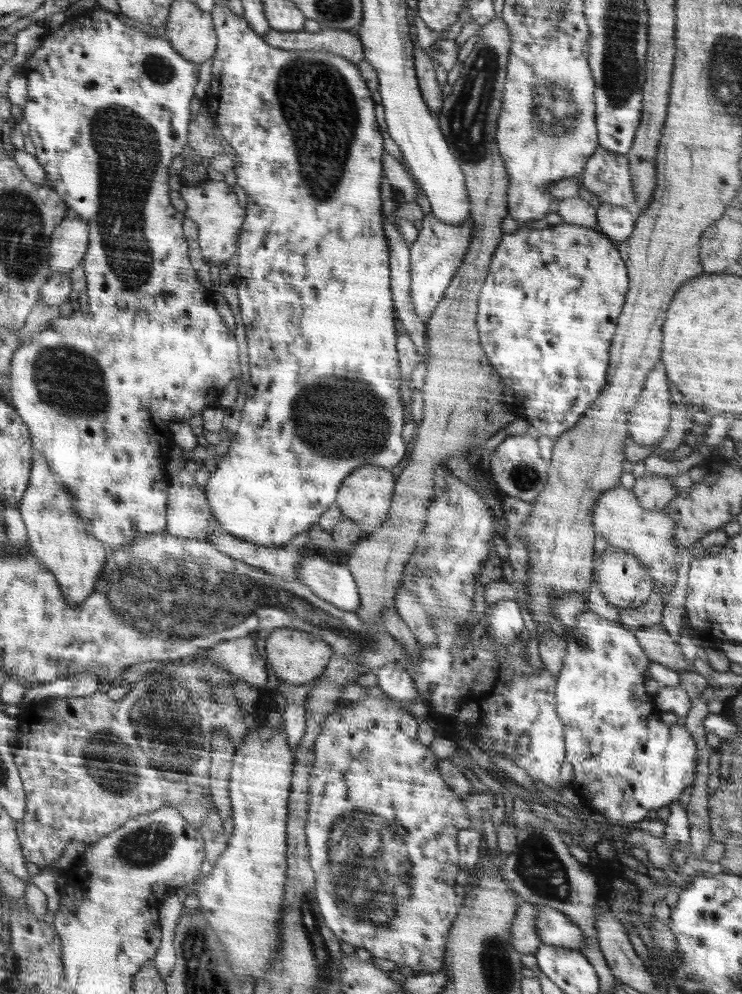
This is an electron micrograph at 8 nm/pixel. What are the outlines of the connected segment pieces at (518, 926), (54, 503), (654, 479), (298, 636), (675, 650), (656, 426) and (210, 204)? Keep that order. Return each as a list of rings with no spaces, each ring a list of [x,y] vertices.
[[[528,902],[522,903],[510,927],[511,943],[521,954],[534,955],[541,945],[536,928],[537,908]]]
[[[35,444],[33,457],[33,479],[20,508],[29,528],[29,548],[57,576],[73,607],[79,607],[97,591],[98,580],[108,564],[110,548],[91,535],[81,512],[75,507],[73,492],[58,480],[47,456]]]
[[[646,474],[635,480],[632,492],[635,492],[641,507],[651,511],[662,511],[668,507],[678,494],[678,488],[670,476]]]
[[[290,627],[274,629],[265,642],[265,652],[267,652],[267,661],[276,672],[278,680],[284,684],[294,684],[294,686],[317,680],[332,662],[334,655],[333,648],[322,640],[322,637]]]
[[[655,624],[637,630],[637,639],[652,662],[676,671],[692,671],[682,655],[679,645],[670,637],[664,625]]]
[[[658,364],[654,372],[650,372],[650,380],[646,380],[646,392],[638,399],[638,404],[630,411],[630,436],[636,444],[644,445],[647,450],[657,445],[661,438],[666,436],[671,422],[673,407],[670,406],[670,392],[668,392],[668,380],[666,380],[666,368],[664,364]]]
[[[208,180],[196,186],[183,185],[180,191],[189,204],[186,215],[199,225],[199,243],[204,258],[216,266],[226,264],[227,267],[238,252],[238,241],[246,214],[245,208],[238,205],[238,194],[234,192],[234,187],[225,181]]]

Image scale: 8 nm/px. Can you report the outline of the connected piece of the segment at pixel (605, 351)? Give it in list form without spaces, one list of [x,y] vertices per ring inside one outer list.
[[[560,223],[544,229],[528,229],[526,226],[519,228],[515,233],[508,234],[497,248],[490,264],[489,274],[481,288],[480,315],[477,325],[481,331],[481,341],[485,347],[486,356],[490,364],[497,368],[499,376],[506,382],[506,387],[515,405],[515,411],[522,414],[527,420],[531,432],[547,437],[559,437],[568,429],[578,424],[590,405],[606,388],[606,372],[608,372],[609,350],[611,340],[614,338],[617,320],[622,313],[626,292],[628,292],[627,267],[624,266],[616,246],[610,238],[594,232],[592,228],[578,224]]]

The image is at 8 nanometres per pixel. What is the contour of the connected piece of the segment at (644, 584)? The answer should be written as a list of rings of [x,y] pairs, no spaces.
[[[612,548],[614,556],[604,551],[604,556],[596,561],[594,576],[598,590],[608,604],[613,602],[620,609],[641,607],[654,588],[653,577],[630,551]]]

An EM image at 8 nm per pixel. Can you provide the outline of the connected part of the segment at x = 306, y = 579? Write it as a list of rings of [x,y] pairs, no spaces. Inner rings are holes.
[[[310,555],[298,567],[296,580],[312,588],[316,596],[330,601],[336,608],[354,611],[359,607],[358,587],[348,565]]]

